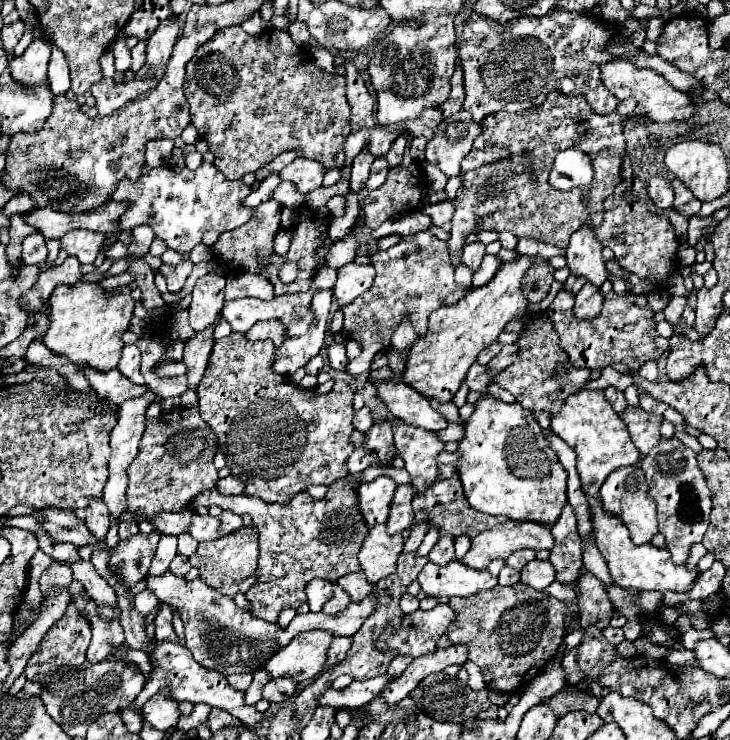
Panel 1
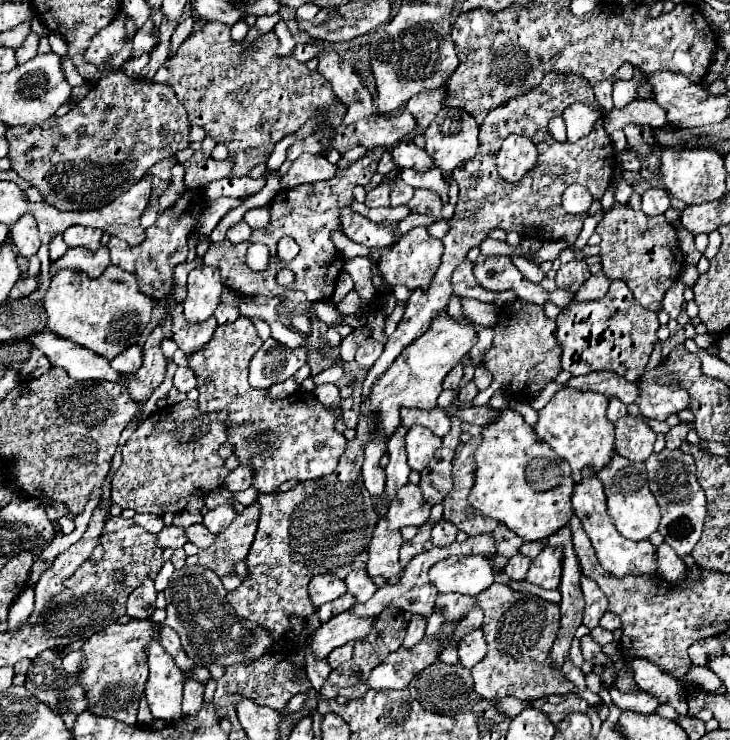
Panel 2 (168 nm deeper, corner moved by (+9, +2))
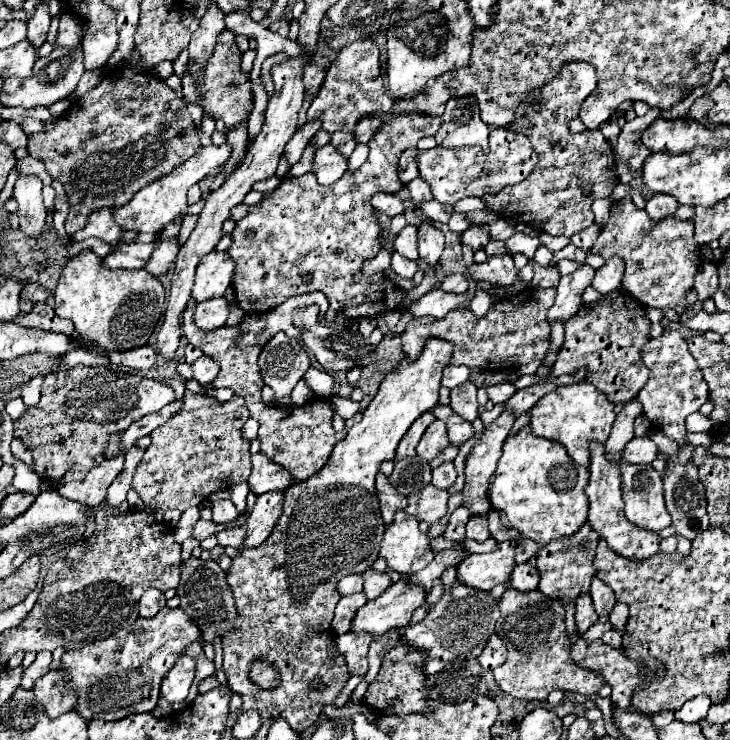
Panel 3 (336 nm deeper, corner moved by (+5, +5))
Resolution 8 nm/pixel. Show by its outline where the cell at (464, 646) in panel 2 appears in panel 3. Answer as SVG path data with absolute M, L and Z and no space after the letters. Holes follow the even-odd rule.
M492 635L486 649L482 651L482 655L478 657L478 663L484 669L496 669L506 661L506 645L498 635Z

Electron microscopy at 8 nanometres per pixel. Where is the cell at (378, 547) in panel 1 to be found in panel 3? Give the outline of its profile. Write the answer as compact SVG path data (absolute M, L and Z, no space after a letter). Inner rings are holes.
M398 511L394 523L386 527L384 533L380 557L386 559L390 569L402 575L412 575L424 569L436 555L430 547L428 535L418 529L418 523L420 521L416 521L416 517L408 517L408 513Z

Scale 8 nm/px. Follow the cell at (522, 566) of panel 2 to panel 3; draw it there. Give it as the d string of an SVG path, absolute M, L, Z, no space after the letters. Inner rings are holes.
M522 563L522 565L516 565L516 569L512 571L510 587L516 589L516 591L528 593L528 591L538 589L538 581L540 581L538 569L532 567L532 565L528 565L528 563Z

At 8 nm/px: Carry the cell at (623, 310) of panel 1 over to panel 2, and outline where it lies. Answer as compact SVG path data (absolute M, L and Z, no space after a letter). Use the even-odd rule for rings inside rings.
M613 280L604 300L592 302L592 312L584 302L572 302L556 318L556 336L562 348L562 370L572 376L590 374L598 370L612 370L630 382L636 382L658 342L658 318L656 312L636 304L626 283Z

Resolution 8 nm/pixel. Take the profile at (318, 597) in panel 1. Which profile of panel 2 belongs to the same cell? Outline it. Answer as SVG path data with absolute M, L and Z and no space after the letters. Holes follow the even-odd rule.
M320 574L320 576L314 576L308 584L308 596L312 600L312 604L318 608L320 604L324 602L330 602L330 600L336 600L338 596L342 596L346 592L346 584L332 576L332 574Z

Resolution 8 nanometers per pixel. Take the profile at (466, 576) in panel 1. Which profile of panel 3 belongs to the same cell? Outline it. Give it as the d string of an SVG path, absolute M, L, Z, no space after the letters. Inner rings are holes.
M504 541L486 555L470 555L458 565L458 579L474 589L490 591L498 583L508 583L514 561L516 541Z

